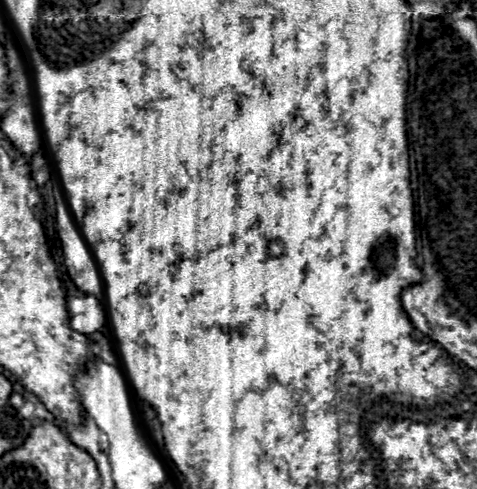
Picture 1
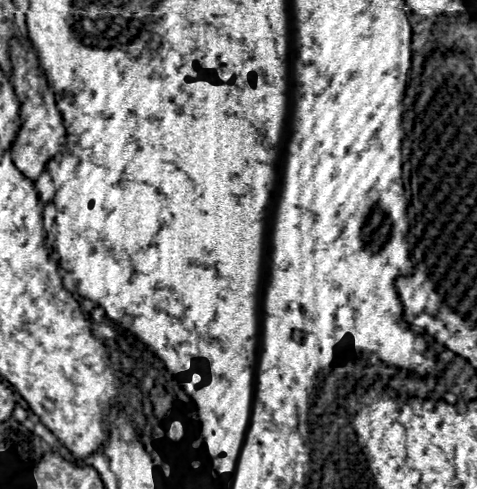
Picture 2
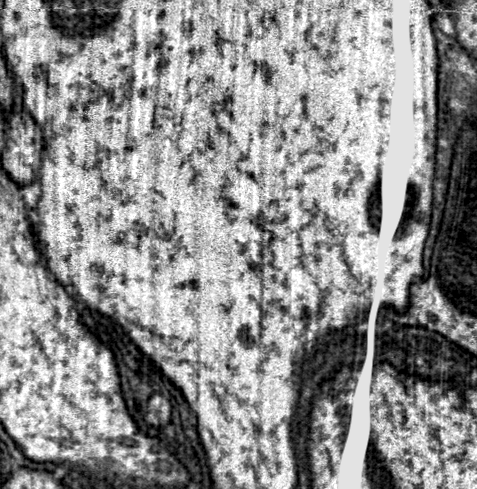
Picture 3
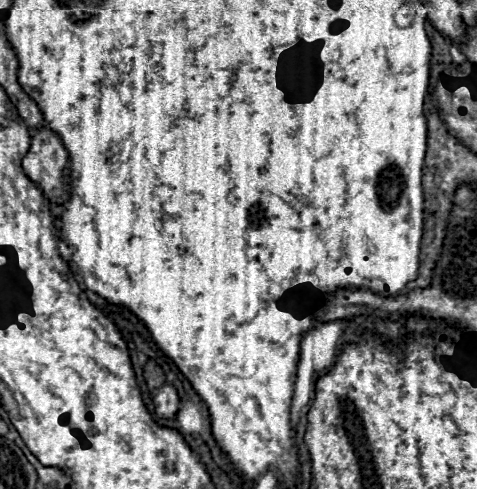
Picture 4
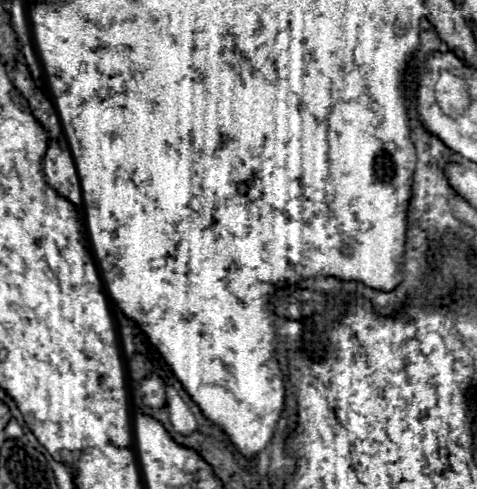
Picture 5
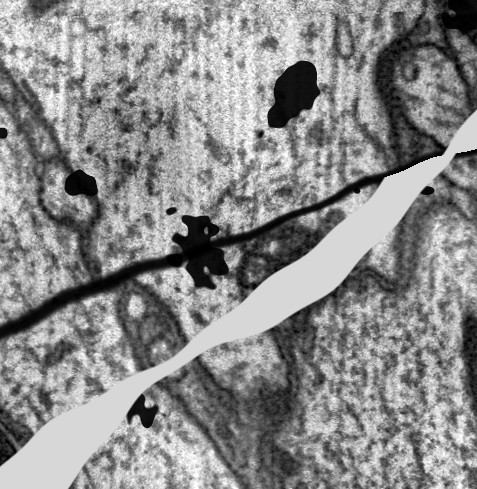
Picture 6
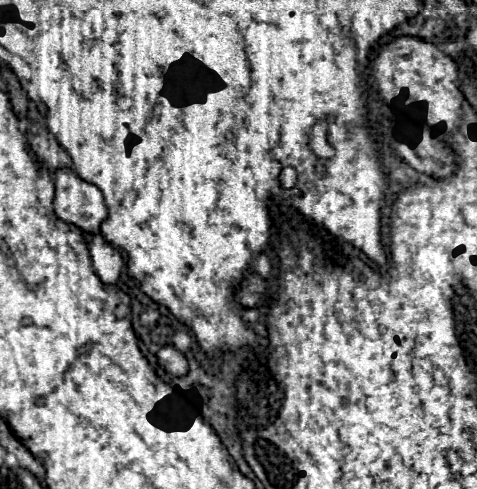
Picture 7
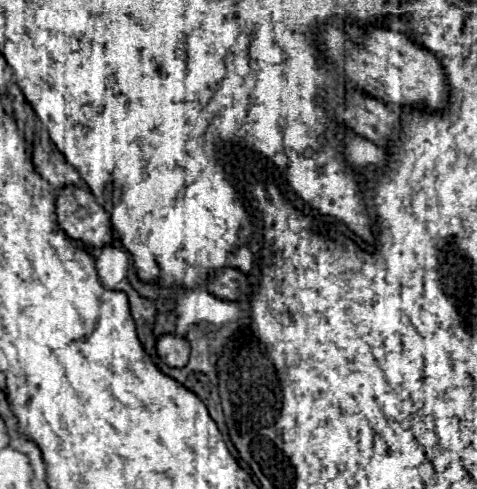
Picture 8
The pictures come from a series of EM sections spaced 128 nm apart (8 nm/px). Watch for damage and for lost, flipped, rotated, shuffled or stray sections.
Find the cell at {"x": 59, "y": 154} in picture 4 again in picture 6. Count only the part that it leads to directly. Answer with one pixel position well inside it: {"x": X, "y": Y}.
{"x": 62, "y": 197}

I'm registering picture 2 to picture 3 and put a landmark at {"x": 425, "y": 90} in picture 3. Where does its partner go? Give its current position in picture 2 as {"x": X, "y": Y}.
{"x": 401, "y": 87}

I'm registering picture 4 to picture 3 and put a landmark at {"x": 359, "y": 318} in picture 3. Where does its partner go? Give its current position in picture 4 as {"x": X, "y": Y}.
{"x": 361, "y": 318}

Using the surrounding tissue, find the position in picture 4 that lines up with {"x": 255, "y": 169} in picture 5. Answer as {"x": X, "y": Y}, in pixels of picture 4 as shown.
{"x": 264, "y": 167}

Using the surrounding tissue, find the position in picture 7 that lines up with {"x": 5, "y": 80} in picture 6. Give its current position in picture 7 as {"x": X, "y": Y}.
{"x": 4, "y": 72}

